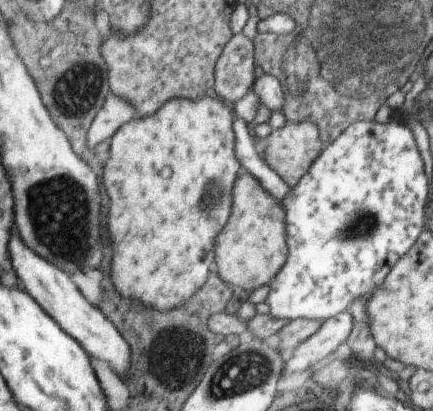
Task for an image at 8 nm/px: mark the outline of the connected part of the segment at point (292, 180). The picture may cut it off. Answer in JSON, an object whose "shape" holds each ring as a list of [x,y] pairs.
{"shape":[[[305,120],[302,124],[288,122],[284,127],[273,128],[267,136],[268,146],[262,152],[267,165],[278,173],[278,176],[290,187],[298,185],[307,176],[310,166],[322,153],[322,142],[318,136],[318,128],[311,120]]]}

